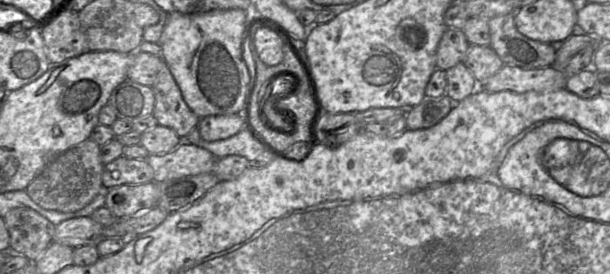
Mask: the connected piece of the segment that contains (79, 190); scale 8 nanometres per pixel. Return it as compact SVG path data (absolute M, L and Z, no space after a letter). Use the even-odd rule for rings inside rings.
M87 139L51 161L46 168L28 185L29 197L47 210L75 212L87 206L102 187L104 164L101 160L101 146Z

